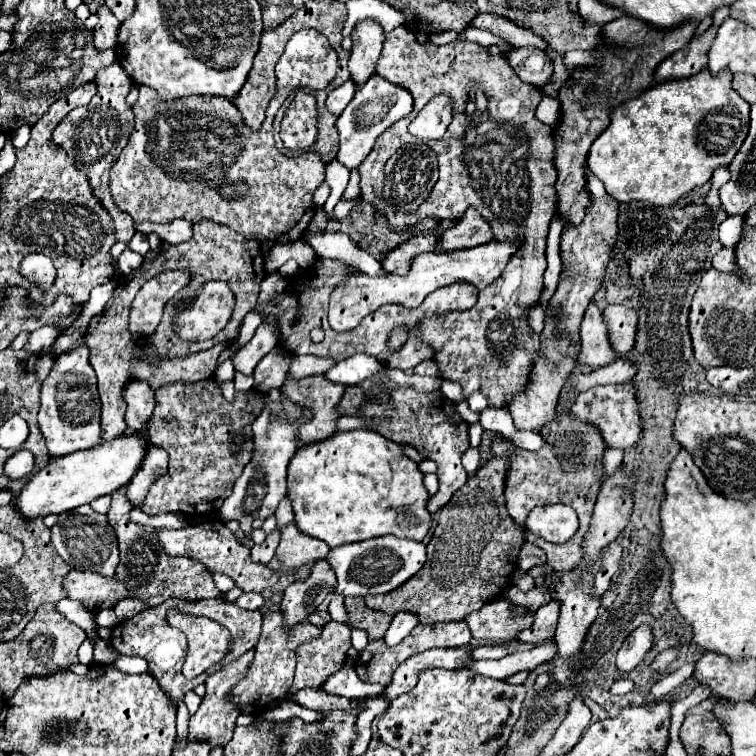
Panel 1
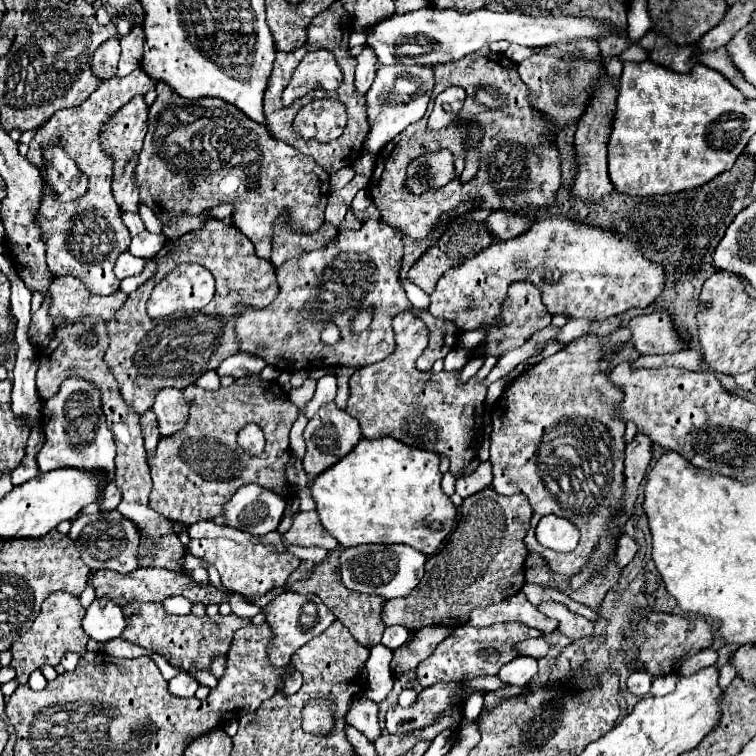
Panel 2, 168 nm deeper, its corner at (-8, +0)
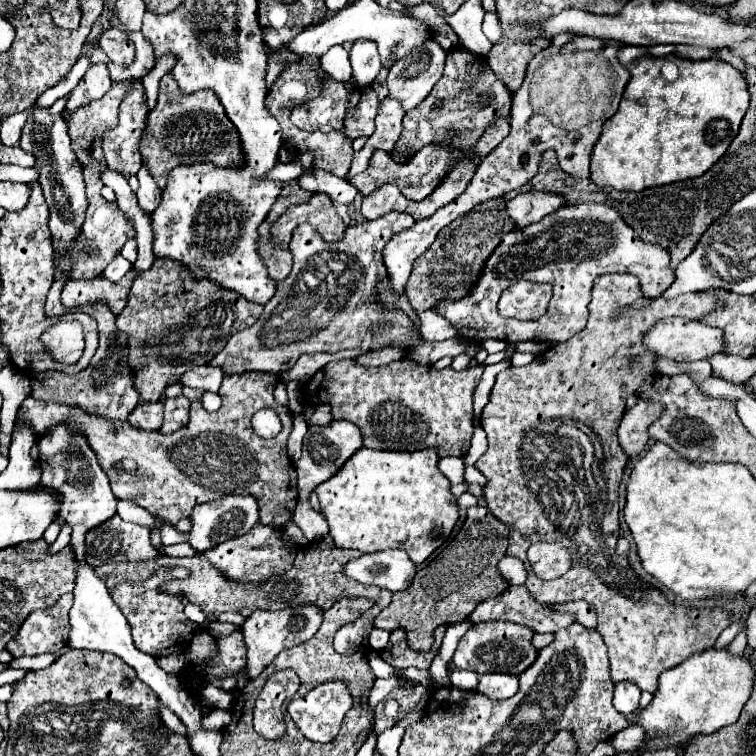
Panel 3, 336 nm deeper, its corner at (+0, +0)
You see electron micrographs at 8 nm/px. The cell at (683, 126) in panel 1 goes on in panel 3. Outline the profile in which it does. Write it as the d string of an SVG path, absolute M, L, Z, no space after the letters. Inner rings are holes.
M622 46L618 50L618 60L624 68L628 68L630 80L620 100L618 112L602 126L602 134L594 146L590 166L592 182L616 190L640 192L644 188L696 178L710 170L720 156L726 154L748 110L750 92L746 80L728 62L692 62L680 60L674 54L653 57L642 46Z

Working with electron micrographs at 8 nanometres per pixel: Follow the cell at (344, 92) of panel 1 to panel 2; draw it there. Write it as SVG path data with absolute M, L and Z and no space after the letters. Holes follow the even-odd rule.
M366 46L358 56L356 56L356 90L360 90L360 94L366 94L374 82L374 76L376 76L376 64L378 64L378 58L376 58L376 52Z

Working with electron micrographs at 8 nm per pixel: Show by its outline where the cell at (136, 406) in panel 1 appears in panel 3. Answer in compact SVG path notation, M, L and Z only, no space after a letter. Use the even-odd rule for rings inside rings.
M178 396L178 398L166 398L162 400L162 404L164 404L164 422L162 422L160 432L172 434L188 422L190 400L186 396Z

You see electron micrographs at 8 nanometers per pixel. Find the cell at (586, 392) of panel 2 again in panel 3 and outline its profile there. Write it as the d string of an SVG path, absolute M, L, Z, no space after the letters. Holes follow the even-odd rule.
M604 274L594 282L592 288L592 302L590 302L590 318L586 328L572 336L568 342L558 342L552 348L538 354L530 364L526 366L510 366L504 372L496 376L496 384L490 394L490 402L486 404L480 424L488 436L488 450L480 456L476 462L476 468L486 476L484 484L484 498L488 502L488 508L494 516L504 520L510 526L510 546L508 554L520 558L526 564L528 578L524 586L542 604L556 604L556 602L568 602L568 600L586 600L590 606L594 606L598 614L598 626L596 630L604 638L604 644L608 646L608 658L610 658L610 670L612 670L612 682L634 682L640 686L640 690L656 692L658 688L658 676L684 662L692 654L700 654L706 648L712 648L720 632L730 624L728 612L720 608L686 608L686 606L674 606L666 600L662 592L656 588L652 590L646 582L642 582L628 566L628 560L618 556L614 552L620 522L618 522L618 486L622 482L624 466L626 466L626 454L622 452L618 444L618 426L624 416L626 398L634 394L642 380L648 374L654 374L654 358L656 354L648 352L642 346L644 332L658 320L668 316L682 316L698 320L704 314L712 312L716 308L716 300L710 296L704 296L702 292L696 294L684 294L682 298L662 300L658 298L652 302L646 310L630 310L630 304L640 298L640 282L632 274ZM622 310L620 318L616 322L610 320L612 312ZM632 356L640 356L638 362L628 364ZM572 440L572 446L582 448L582 454L586 454L586 466L578 470L578 484L570 484L570 490L566 482L548 468L548 454L544 448L566 448ZM536 542L558 542L566 546L566 550L572 556L572 568L556 578L556 580L542 580L534 574L530 562L528 562L528 548Z

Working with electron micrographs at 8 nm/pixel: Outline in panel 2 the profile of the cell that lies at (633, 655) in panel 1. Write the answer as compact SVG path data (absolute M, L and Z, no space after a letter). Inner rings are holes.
M632 672L626 680L626 686L628 686L628 692L638 696L638 698L644 698L648 692L650 692L650 686L652 686L652 676L650 674L644 674L644 672Z

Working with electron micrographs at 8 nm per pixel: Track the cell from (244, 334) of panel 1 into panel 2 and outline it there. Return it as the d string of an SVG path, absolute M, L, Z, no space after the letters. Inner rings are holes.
M212 370L200 376L195 384L204 389L216 391L220 387L220 379L219 376L216 374L216 371Z

